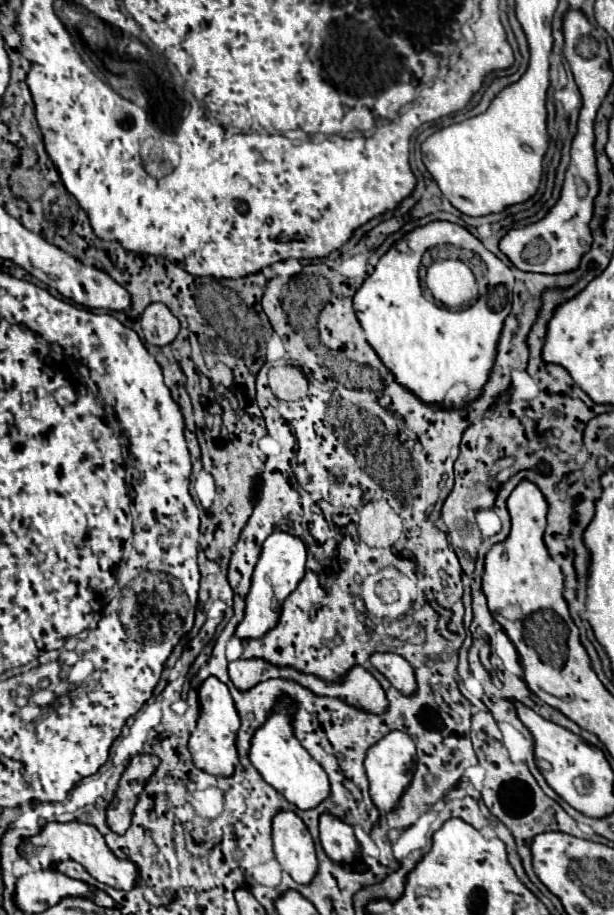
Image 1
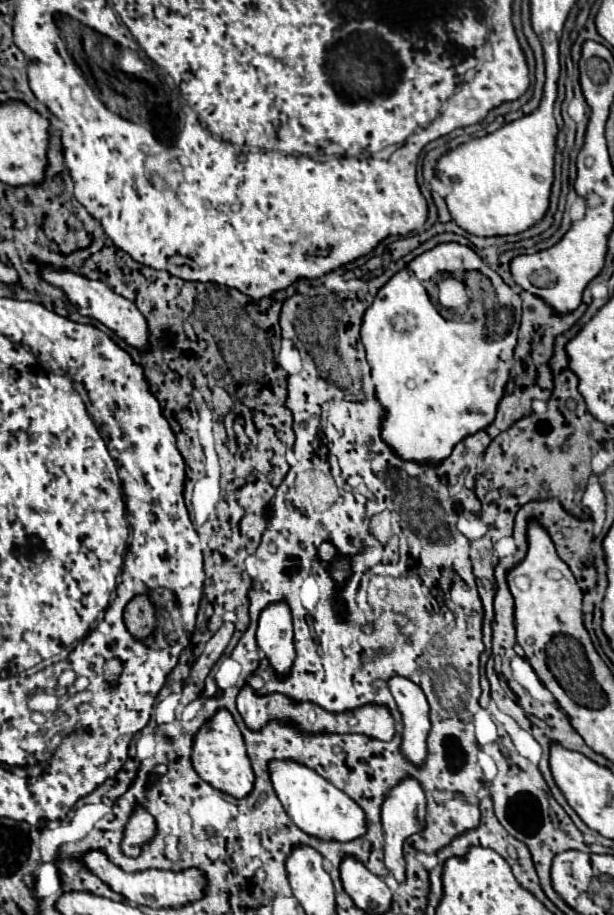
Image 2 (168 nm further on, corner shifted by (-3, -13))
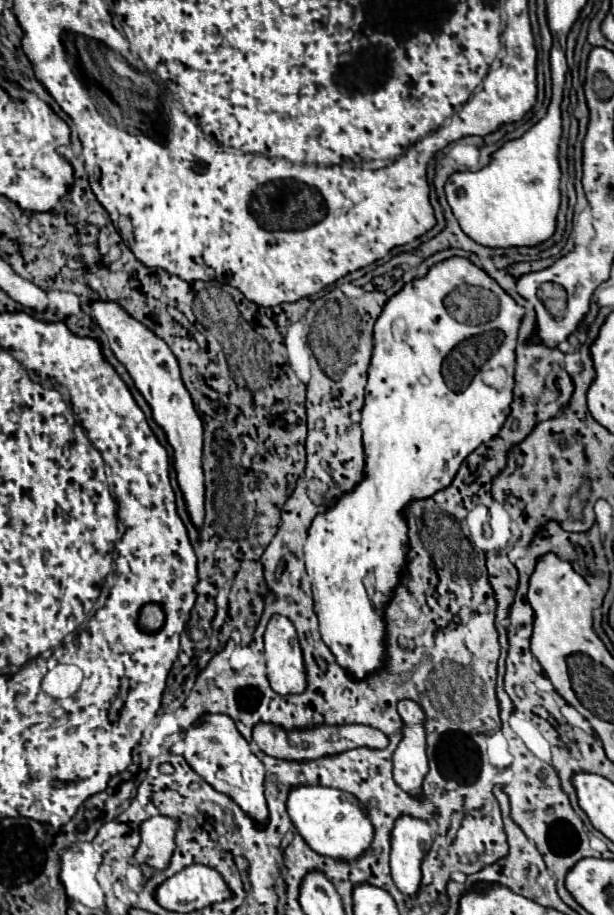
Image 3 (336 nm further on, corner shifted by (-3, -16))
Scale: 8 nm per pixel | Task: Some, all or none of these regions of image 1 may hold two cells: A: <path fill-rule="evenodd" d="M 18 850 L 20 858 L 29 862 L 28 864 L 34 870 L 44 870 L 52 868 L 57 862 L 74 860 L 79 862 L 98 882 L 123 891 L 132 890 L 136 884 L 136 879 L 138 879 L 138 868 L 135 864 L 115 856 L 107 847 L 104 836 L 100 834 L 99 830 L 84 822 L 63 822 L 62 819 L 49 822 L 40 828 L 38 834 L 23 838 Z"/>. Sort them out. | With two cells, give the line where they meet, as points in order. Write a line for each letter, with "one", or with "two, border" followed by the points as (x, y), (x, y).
A: one

